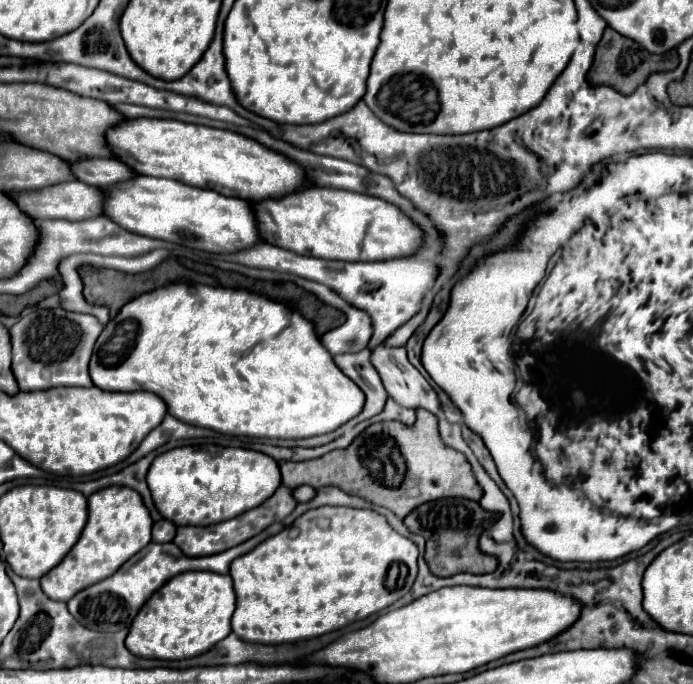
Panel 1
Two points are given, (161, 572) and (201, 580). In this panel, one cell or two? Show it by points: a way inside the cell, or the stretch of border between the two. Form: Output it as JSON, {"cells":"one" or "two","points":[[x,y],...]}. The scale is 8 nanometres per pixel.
{"cells":"two","points":[[150,598],[168,580],[180,575],[182,572],[207,570],[217,572],[218,574],[228,574]]}

